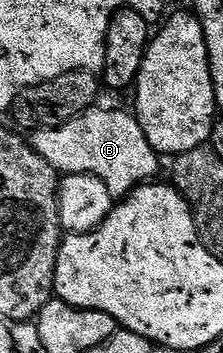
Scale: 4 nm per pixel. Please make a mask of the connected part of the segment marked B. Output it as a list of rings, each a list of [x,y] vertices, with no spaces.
[[[96,106],[90,112],[82,112],[77,118],[65,122],[60,128],[41,128],[34,133],[33,147],[60,174],[89,174],[101,178],[109,186],[112,196],[126,197],[140,185],[154,181],[159,172],[160,153],[151,145],[138,115],[118,112],[115,108]]]

